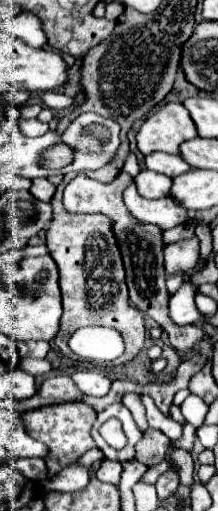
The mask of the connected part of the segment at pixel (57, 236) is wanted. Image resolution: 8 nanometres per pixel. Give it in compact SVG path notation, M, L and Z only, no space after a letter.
M69 176L57 186L51 200L53 222L47 230L47 248L51 258L59 266L61 292L63 292L63 316L61 330L55 336L55 346L71 360L79 360L73 350L69 350L67 340L71 334L83 326L107 326L115 328L125 342L125 352L113 362L113 366L133 360L145 344L145 320L137 308L131 308L129 294L125 286L125 270L117 240L111 232L111 220L102 214L72 214L63 208L63 190Z

